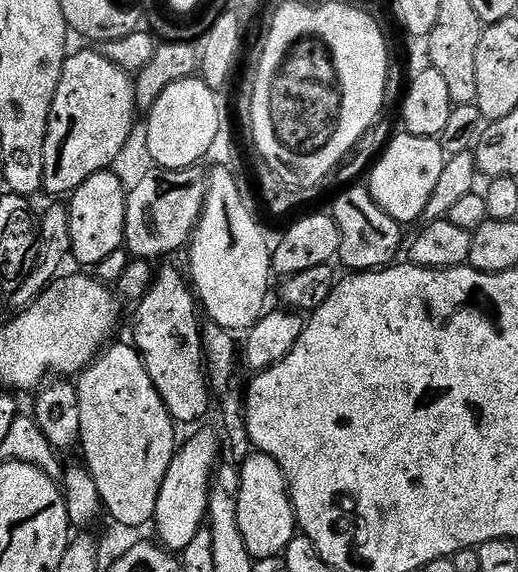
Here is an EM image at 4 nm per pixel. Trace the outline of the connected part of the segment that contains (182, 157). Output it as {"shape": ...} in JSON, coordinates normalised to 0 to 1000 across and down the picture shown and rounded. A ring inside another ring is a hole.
{"shape":[[[386,133],[346,138],[315,161],[284,199],[286,257],[297,292],[313,297],[361,297],[382,288],[398,274],[413,250],[431,208],[419,180],[421,159],[409,157]]]}

